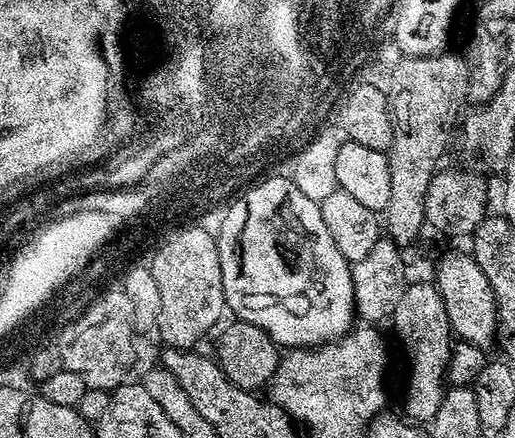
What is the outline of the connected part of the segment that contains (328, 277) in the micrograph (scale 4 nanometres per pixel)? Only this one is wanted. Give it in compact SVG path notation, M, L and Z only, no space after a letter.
M268 181L266 185L258 186L259 189L255 189L254 193L259 193L259 197L253 195L253 199L249 197L249 201L243 201L245 207L239 207L234 202L233 207L221 215L224 219L237 219L247 225L243 231L243 249L239 251L241 259L221 267L226 308L230 312L232 309L238 320L261 327L261 331L270 335L276 345L287 349L318 347L345 336L352 328L351 320L355 321L357 317L351 265L325 229L319 211L320 202L311 205L307 198L300 196L286 181Z

